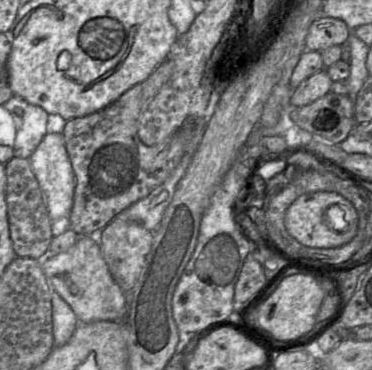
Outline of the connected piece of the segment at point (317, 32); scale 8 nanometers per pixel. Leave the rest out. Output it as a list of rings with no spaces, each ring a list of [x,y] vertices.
[[[321,16],[310,26],[306,36],[306,50],[323,51],[347,41],[350,29],[340,19]]]

